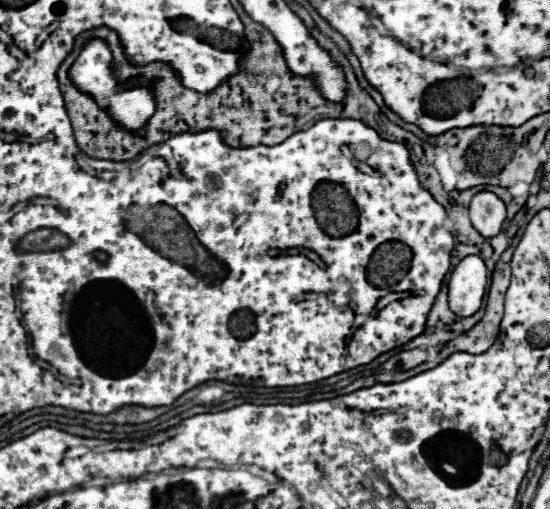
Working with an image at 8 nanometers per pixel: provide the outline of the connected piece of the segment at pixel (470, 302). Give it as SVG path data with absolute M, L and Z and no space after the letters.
M476 255L464 257L452 271L448 283L448 301L450 309L458 317L474 315L484 297L484 289L488 283L488 271L482 259Z

